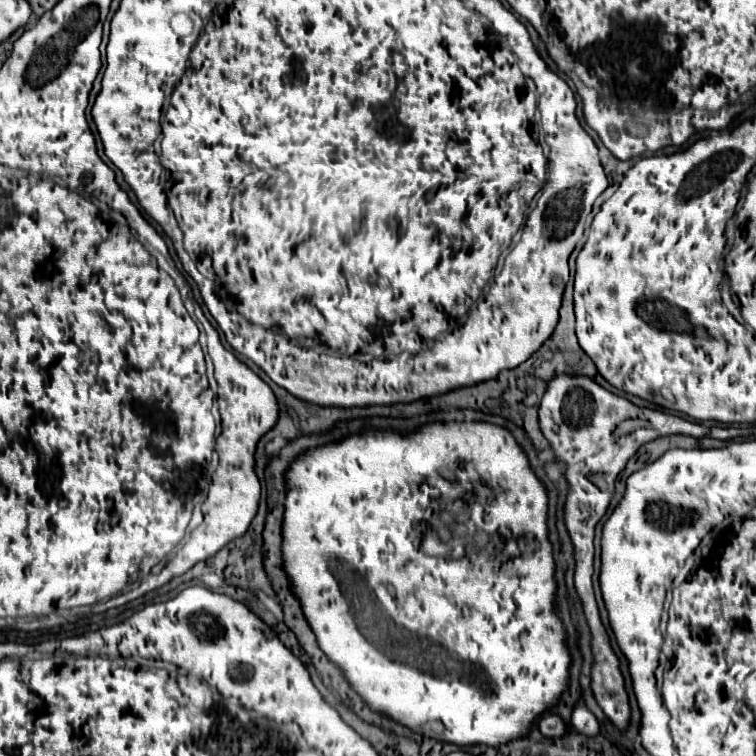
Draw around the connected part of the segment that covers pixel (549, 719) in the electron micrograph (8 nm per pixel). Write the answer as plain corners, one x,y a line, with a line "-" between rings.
547,714
541,719
542,724
540,725
540,729
545,737
557,738
567,732
567,727
559,716

